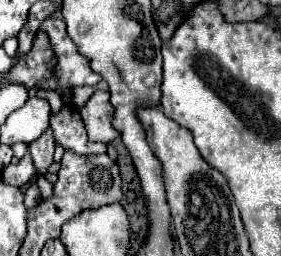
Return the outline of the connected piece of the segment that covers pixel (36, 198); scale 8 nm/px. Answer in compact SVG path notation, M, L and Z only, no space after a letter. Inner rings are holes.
M35 181L29 183L29 187L27 187L27 191L25 191L25 207L27 207L27 209L33 209L33 207L37 207L41 201L43 201L43 199L41 199L41 191L39 191L37 183L35 183Z

